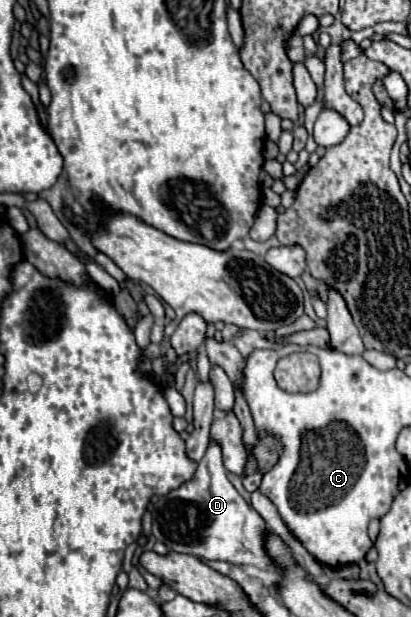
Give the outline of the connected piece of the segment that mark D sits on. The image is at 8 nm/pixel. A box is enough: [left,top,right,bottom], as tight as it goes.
[153,442,279,574]

